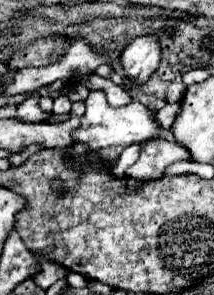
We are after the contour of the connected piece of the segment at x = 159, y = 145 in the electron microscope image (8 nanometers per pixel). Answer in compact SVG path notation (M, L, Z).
M152 140L152 144L142 144L140 158L126 170L126 176L132 176L136 180L160 178L164 176L168 166L182 160L190 160L190 152L184 146L172 140Z

